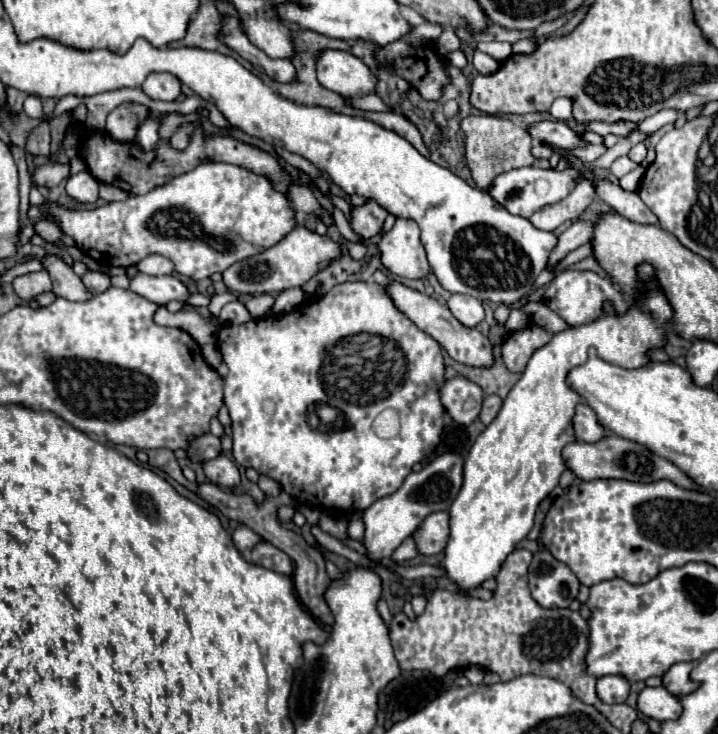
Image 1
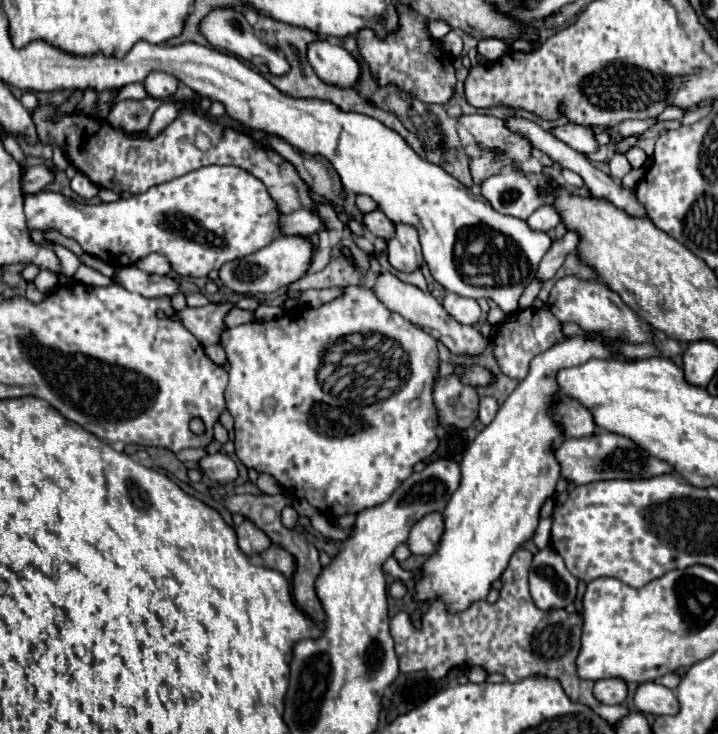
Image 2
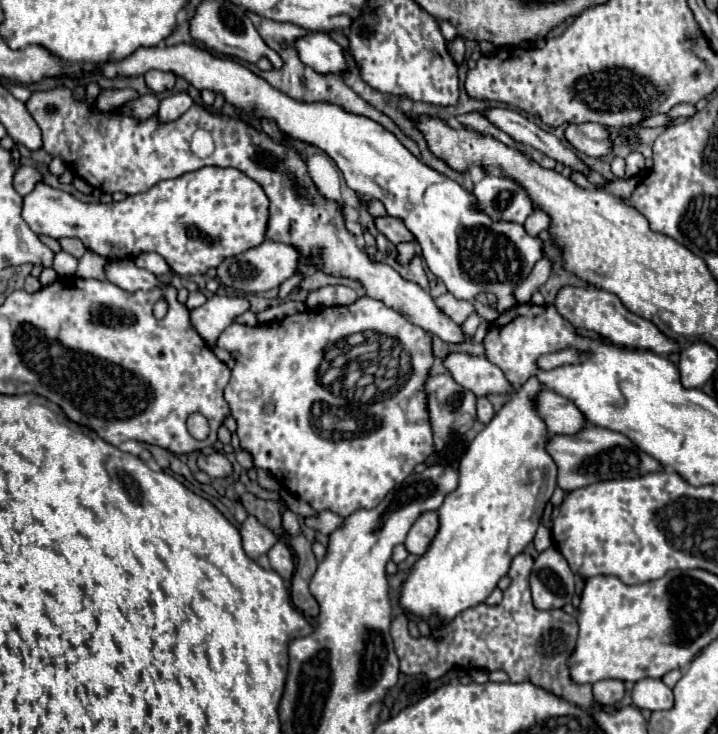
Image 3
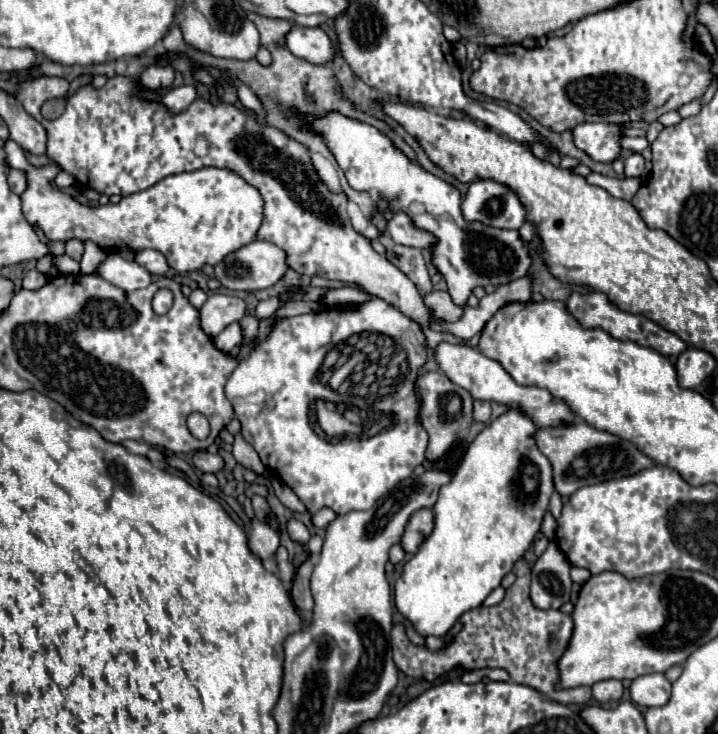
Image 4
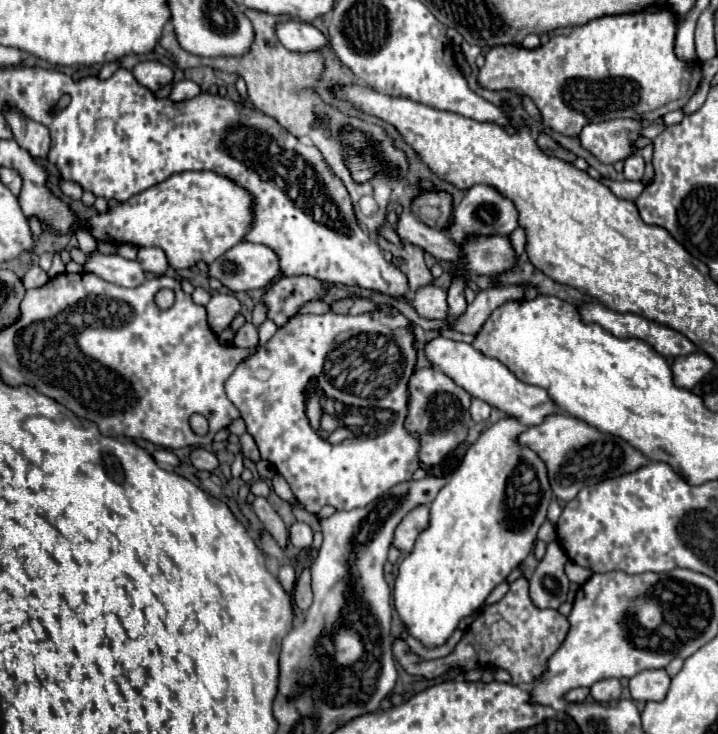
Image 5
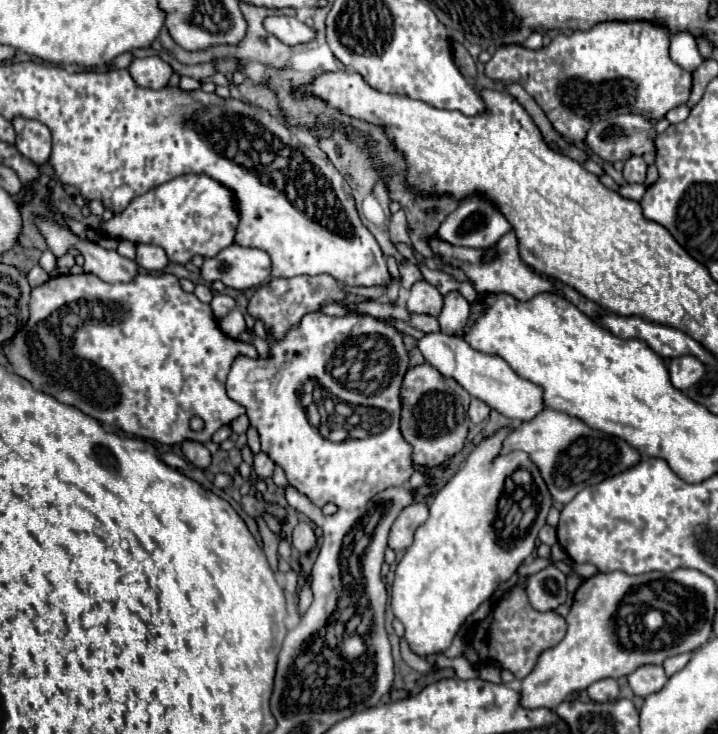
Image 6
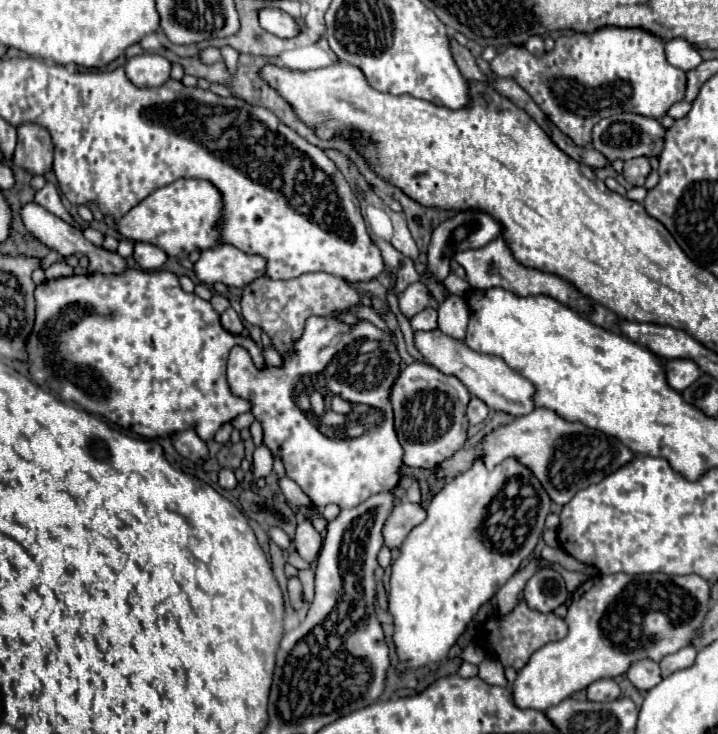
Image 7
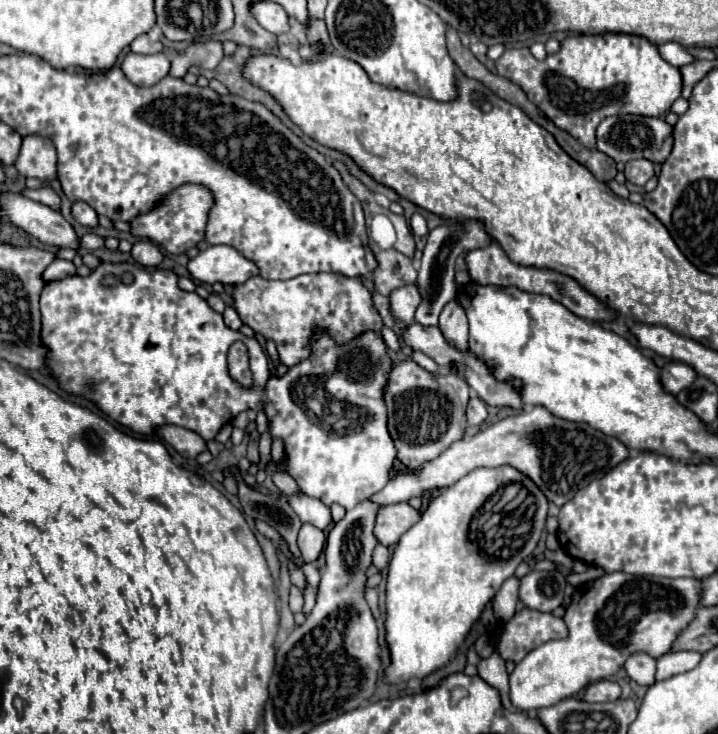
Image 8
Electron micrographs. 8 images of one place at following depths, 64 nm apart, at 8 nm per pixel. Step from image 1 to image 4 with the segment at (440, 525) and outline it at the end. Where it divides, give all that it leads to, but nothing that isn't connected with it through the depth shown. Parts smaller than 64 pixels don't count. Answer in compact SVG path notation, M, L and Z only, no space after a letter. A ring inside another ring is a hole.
M422 508L420 512L414 512L400 538L400 546L404 548L404 552L414 554L420 542L432 532L432 528L434 528L434 514L430 508Z

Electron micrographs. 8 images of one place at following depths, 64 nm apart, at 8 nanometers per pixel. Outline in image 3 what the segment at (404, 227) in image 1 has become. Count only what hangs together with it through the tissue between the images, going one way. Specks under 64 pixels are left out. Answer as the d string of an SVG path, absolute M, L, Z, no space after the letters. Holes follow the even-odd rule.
M416 242L410 244L398 244L398 262L406 264L410 262L410 258L416 254Z

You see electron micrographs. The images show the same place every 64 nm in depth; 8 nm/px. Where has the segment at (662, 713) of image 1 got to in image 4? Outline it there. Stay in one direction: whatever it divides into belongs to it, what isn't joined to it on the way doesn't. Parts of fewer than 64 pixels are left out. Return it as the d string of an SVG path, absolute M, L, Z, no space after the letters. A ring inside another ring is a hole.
M662 672L638 676L632 680L630 696L638 706L664 706L670 698L670 682Z

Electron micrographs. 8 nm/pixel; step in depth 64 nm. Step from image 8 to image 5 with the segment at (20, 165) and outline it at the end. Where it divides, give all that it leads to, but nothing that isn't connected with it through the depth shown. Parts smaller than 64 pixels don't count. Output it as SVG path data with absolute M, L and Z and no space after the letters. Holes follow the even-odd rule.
M8 110L6 120L14 132L14 140L22 150L26 150L32 158L46 158L50 150L50 132L44 124L30 120L28 116Z

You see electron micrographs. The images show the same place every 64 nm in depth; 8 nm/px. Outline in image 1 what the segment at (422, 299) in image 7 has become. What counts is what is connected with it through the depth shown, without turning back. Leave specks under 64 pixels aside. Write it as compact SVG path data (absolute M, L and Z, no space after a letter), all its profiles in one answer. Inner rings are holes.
M452 294L446 302L446 306L452 310L454 318L458 322L462 322L464 326L476 326L478 322L484 320L484 308L482 302L472 298L472 296L464 296L464 294Z

